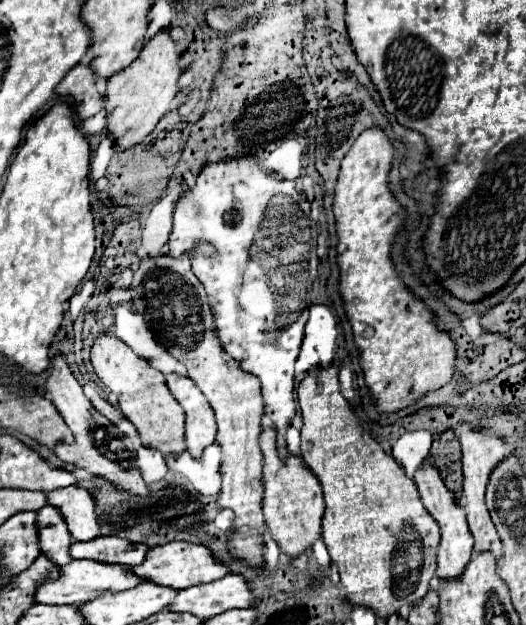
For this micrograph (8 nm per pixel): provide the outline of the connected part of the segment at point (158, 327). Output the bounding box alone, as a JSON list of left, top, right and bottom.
[130,243,264,567]

